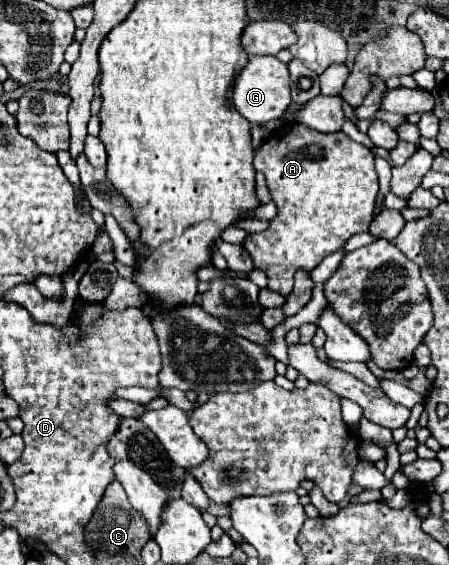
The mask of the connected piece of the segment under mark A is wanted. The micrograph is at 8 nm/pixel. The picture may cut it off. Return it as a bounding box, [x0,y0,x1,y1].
[243,123,379,297]

